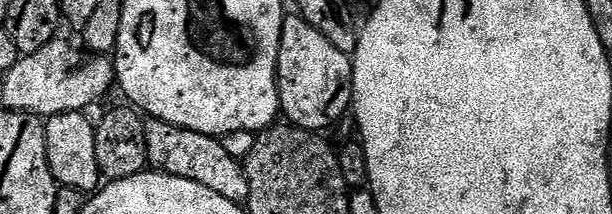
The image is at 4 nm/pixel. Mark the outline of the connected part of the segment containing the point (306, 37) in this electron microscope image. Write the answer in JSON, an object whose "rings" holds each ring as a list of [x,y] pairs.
{"rings":[[[301,16],[294,17],[284,17],[281,28],[281,52],[275,77],[279,85],[279,108],[290,125],[298,126],[301,130],[327,132],[334,122],[341,121],[346,114],[348,117],[352,109],[351,58],[333,48],[333,44],[329,44],[329,40],[325,40],[325,36],[313,28],[313,24]]]}

